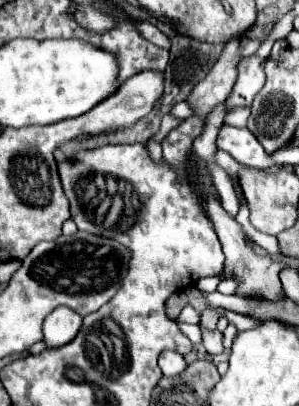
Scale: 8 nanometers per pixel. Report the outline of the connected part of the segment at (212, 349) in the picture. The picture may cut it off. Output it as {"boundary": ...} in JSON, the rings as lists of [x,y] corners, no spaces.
{"boundary":[[[200,325],[200,331],[202,331],[202,345],[206,347],[206,351],[210,355],[216,355],[222,351],[222,335],[218,335],[218,331],[204,331],[204,327]]]}

